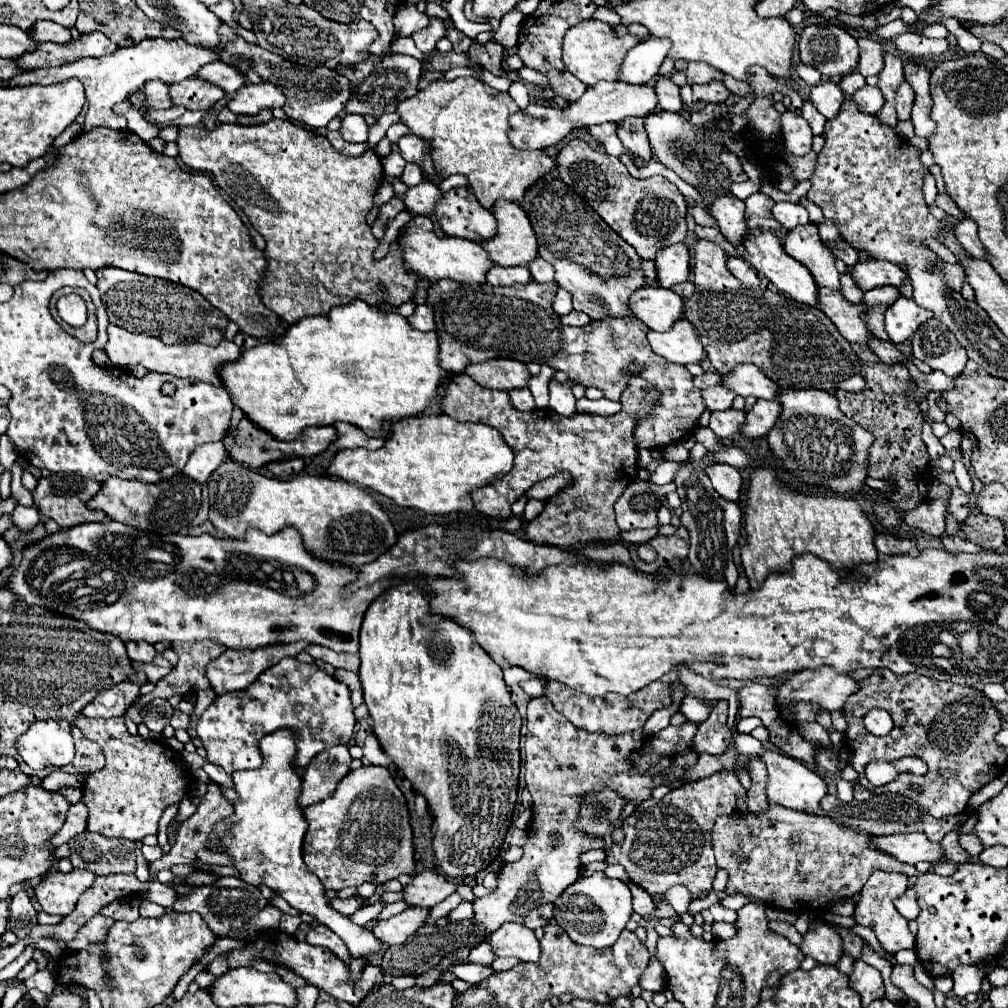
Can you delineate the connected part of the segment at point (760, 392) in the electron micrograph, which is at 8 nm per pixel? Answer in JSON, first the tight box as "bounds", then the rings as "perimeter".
{"bounds":[721,364,781,400],"perimeter":[[[741,364],[735,366],[729,374],[721,374],[721,386],[727,386],[739,396],[755,396],[755,398],[765,398],[765,400],[775,400],[777,394],[781,392],[779,386],[775,386],[773,380],[769,380],[757,366],[753,364]]]}

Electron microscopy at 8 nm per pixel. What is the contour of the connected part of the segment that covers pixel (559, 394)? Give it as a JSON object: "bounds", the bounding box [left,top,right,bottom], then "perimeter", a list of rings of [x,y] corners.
{"bounds":[549,380,577,416],"perimeter":[[[551,380],[549,382],[549,408],[561,416],[573,416],[577,410],[575,410],[575,396],[571,392],[571,386]]]}

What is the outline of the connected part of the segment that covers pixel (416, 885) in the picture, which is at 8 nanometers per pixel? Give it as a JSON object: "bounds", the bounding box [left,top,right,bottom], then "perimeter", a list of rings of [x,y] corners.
{"bounds":[403,870,455,908],"perimeter":[[[425,870],[425,872],[413,874],[411,882],[403,886],[403,902],[409,906],[433,908],[453,892],[455,892],[455,884],[447,882],[435,870]]]}

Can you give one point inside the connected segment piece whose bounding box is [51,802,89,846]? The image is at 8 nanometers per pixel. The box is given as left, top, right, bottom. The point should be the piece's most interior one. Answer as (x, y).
(76, 822)

